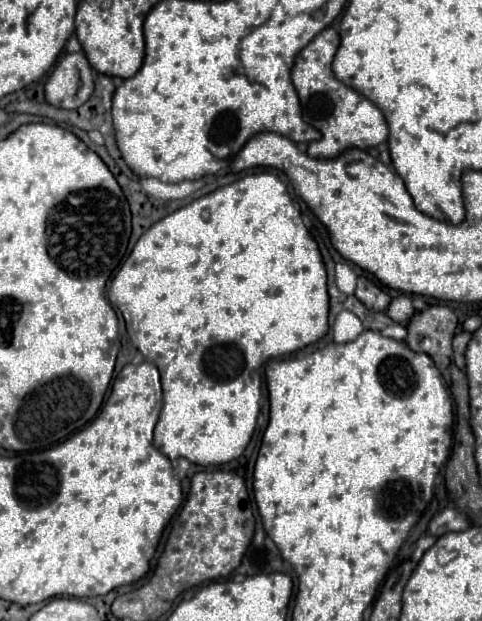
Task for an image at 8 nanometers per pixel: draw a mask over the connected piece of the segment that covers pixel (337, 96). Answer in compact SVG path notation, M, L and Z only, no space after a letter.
M329 27L329 29L321 31L295 57L295 65L291 69L291 81L293 81L299 101L301 101L303 121L313 125L321 133L319 141L309 143L309 149L307 149L309 157L331 159L351 147L369 149L369 147L375 147L375 145L387 141L387 135L389 135L389 127L387 127L383 113L369 99L361 97L361 93L353 91L351 87L347 87L335 79L335 75L331 71L331 63L333 63L339 43L341 43L341 39L335 29Z

